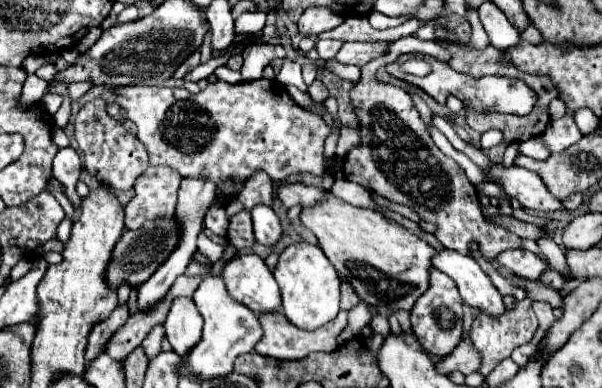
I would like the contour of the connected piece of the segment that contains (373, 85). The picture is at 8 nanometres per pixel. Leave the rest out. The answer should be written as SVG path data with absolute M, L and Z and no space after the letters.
M410 34L394 42L384 58L372 60L372 64L364 66L360 82L350 90L350 100L360 120L360 144L344 156L342 172L346 180L352 180L392 202L400 202L404 206L414 208L424 222L436 224L434 236L440 240L442 246L458 250L462 254L480 254L486 260L494 260L506 248L524 248L530 252L540 252L534 240L522 240L512 232L506 232L504 228L486 224L480 212L476 186L470 184L462 166L446 154L442 154L440 148L432 142L408 92L404 92L398 86L390 86L376 80L376 68L394 62L396 56L400 56L402 52L424 52L428 56L434 56L436 60L446 62L452 56L440 44L424 42Z

